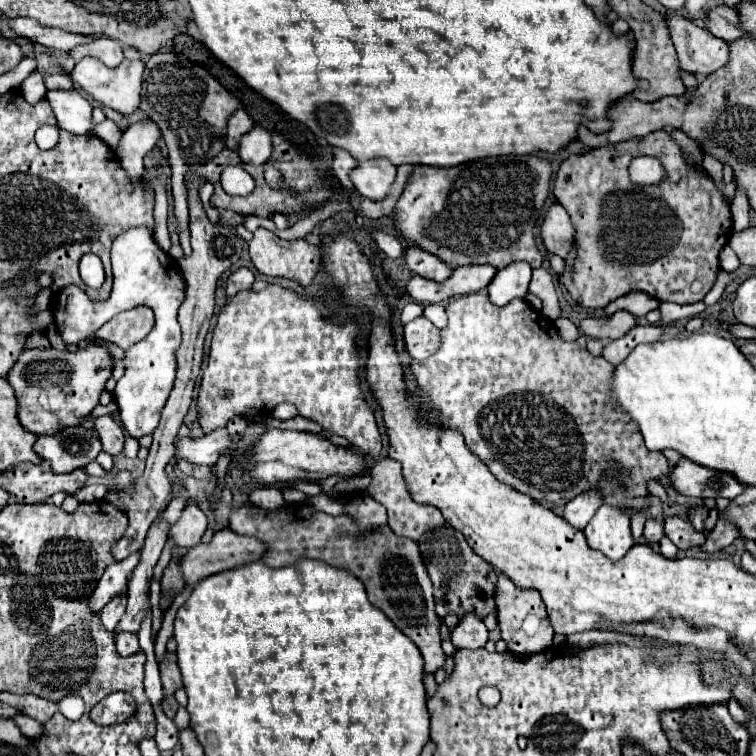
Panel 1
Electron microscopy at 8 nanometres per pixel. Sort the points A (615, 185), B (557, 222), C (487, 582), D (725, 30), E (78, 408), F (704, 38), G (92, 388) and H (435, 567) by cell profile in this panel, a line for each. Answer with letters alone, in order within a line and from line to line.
A
B
C H
D
E G
F

